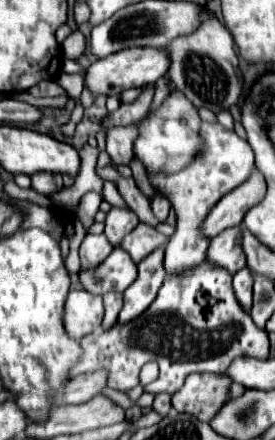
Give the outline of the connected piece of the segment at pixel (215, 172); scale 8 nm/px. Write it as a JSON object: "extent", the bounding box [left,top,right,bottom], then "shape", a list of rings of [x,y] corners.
{"extent":[147,121,255,275],"shape":[[[203,121],[199,135],[203,139],[203,145],[199,153],[185,165],[185,169],[177,173],[147,173],[149,183],[155,191],[169,197],[175,213],[177,213],[177,231],[169,239],[165,247],[165,271],[167,275],[185,275],[189,269],[201,265],[205,259],[205,251],[209,247],[209,241],[205,241],[199,233],[199,225],[211,211],[211,207],[231,189],[241,185],[245,179],[249,179],[249,173],[255,169],[253,151],[245,139],[241,139],[235,131],[225,129],[221,123],[209,123]]]}

